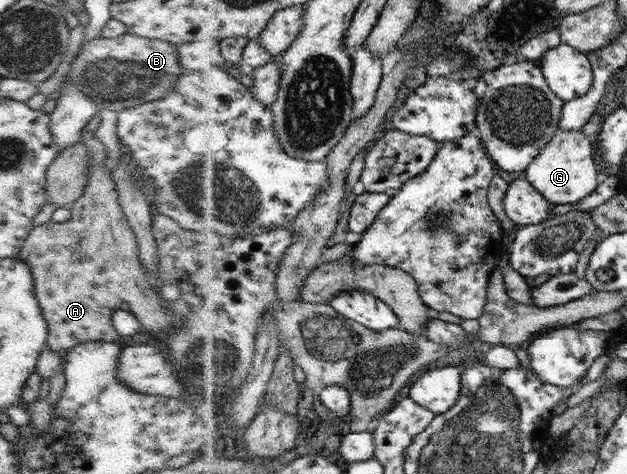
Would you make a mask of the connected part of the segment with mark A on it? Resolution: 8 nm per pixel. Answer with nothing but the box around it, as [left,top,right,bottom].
[17,131,183,352]

